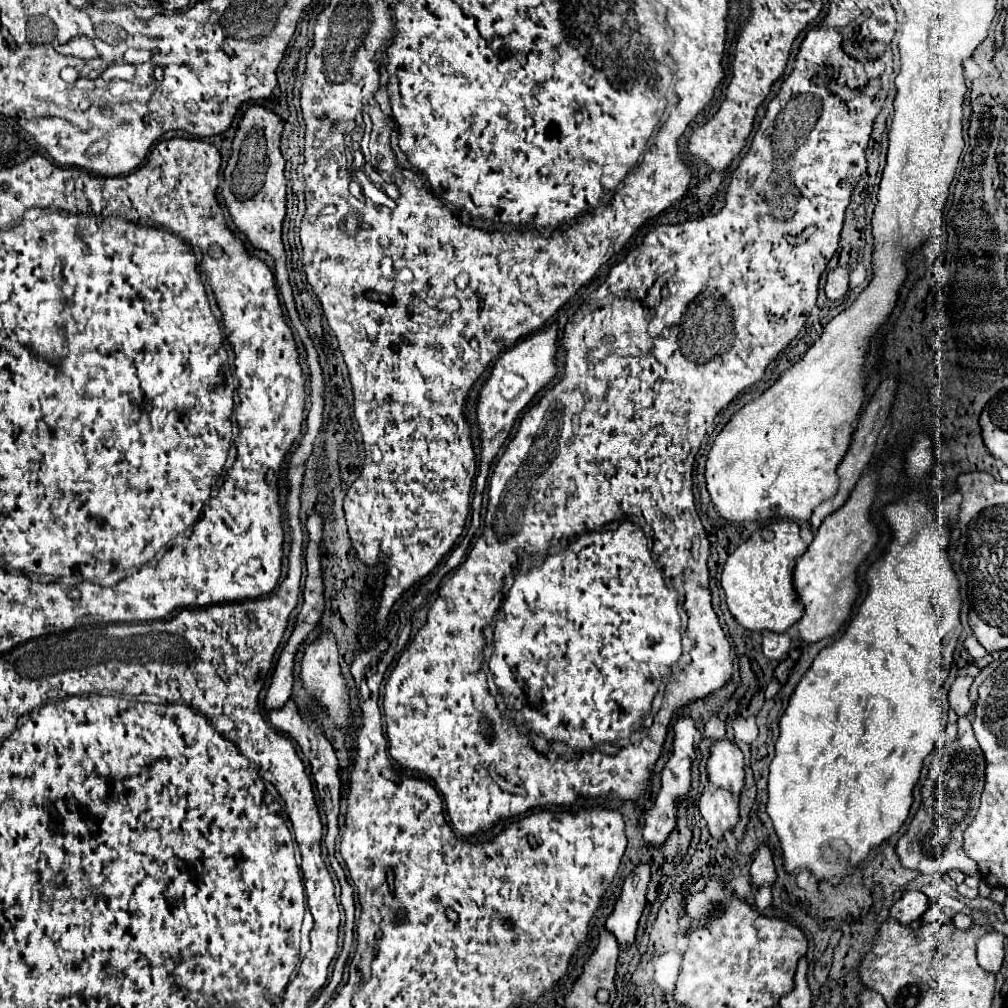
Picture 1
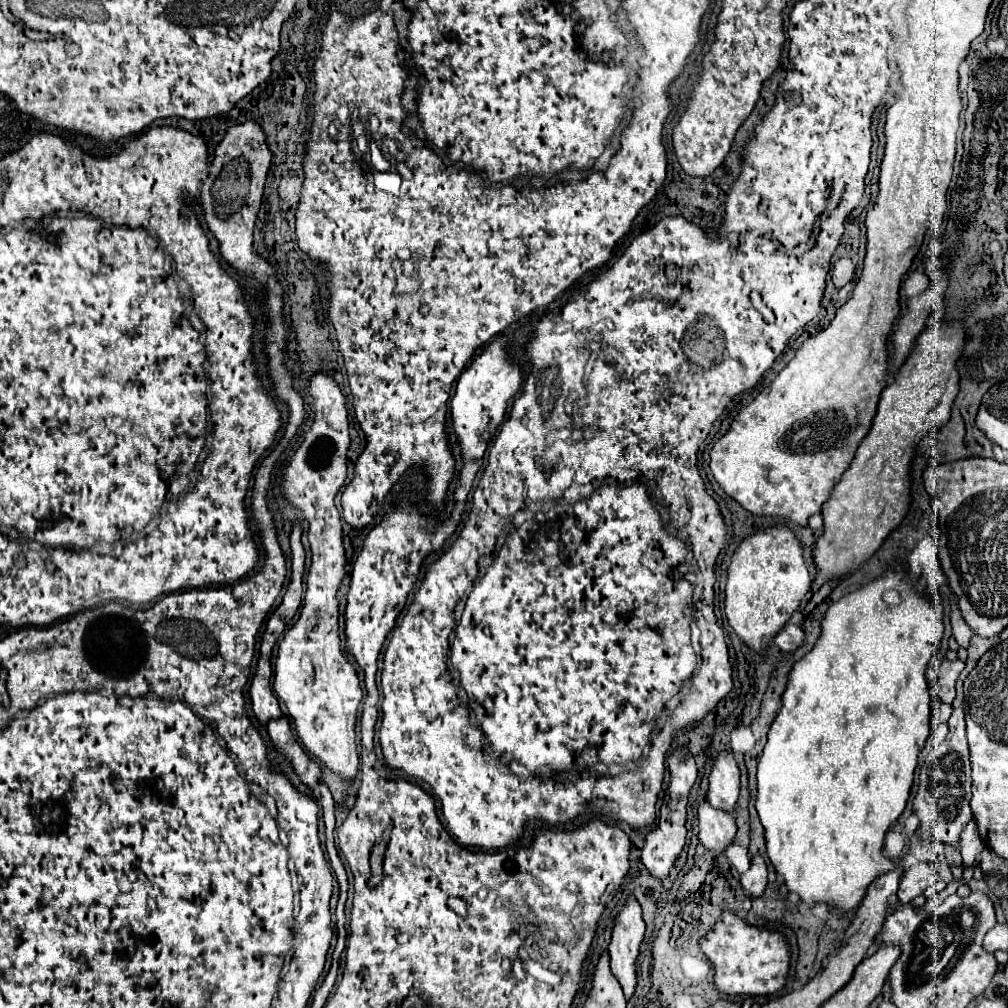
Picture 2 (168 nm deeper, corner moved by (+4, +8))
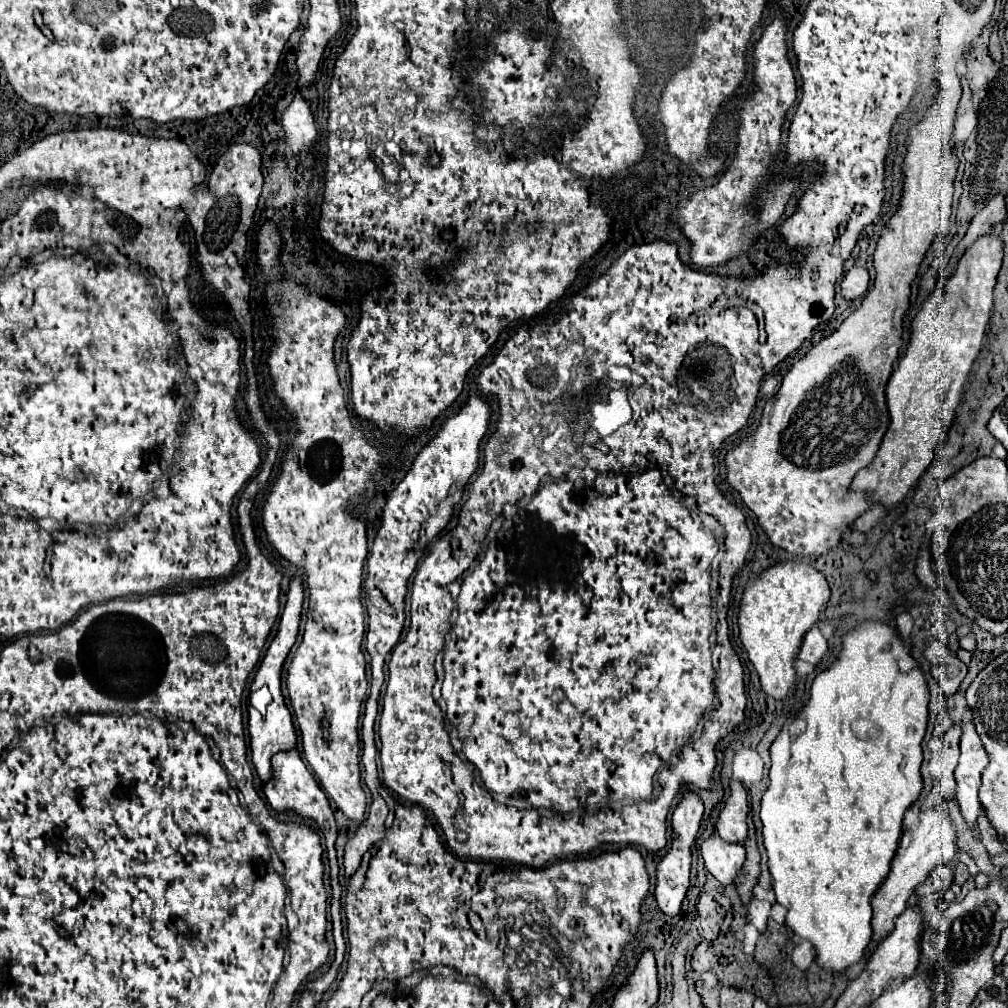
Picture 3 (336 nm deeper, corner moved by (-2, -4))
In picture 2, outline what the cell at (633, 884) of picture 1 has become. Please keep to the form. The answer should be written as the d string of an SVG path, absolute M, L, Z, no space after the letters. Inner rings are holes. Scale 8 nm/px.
M628 896L626 904L614 918L612 942L608 948L612 974L622 984L626 998L632 996L634 986L636 986L634 962L636 962L642 938L644 938L644 920L642 920L640 904L634 896Z

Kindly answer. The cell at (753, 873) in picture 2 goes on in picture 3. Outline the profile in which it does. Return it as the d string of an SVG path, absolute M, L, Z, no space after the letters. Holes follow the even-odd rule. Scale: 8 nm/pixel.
M750 900L748 904L748 922L762 934L768 926L768 916L770 916L770 902L766 900Z

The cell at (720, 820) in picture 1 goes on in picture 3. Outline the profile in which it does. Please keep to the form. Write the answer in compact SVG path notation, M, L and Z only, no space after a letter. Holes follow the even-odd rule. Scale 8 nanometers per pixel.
M710 836L702 844L702 858L704 858L706 870L722 886L728 886L736 880L738 872L742 870L742 864L746 860L746 850L742 844L730 844L718 836Z

